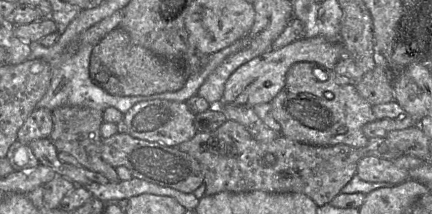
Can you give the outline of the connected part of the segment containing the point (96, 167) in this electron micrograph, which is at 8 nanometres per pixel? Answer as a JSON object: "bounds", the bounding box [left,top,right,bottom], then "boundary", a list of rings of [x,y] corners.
{"bounds":[49,106,120,182],"boundary":[[[61,106],[52,111],[53,129],[49,139],[58,153],[65,152],[73,156],[83,167],[104,175],[109,182],[120,179],[116,169],[105,162],[101,155],[102,138],[100,127],[103,122],[102,112],[96,109],[79,106]]]}

